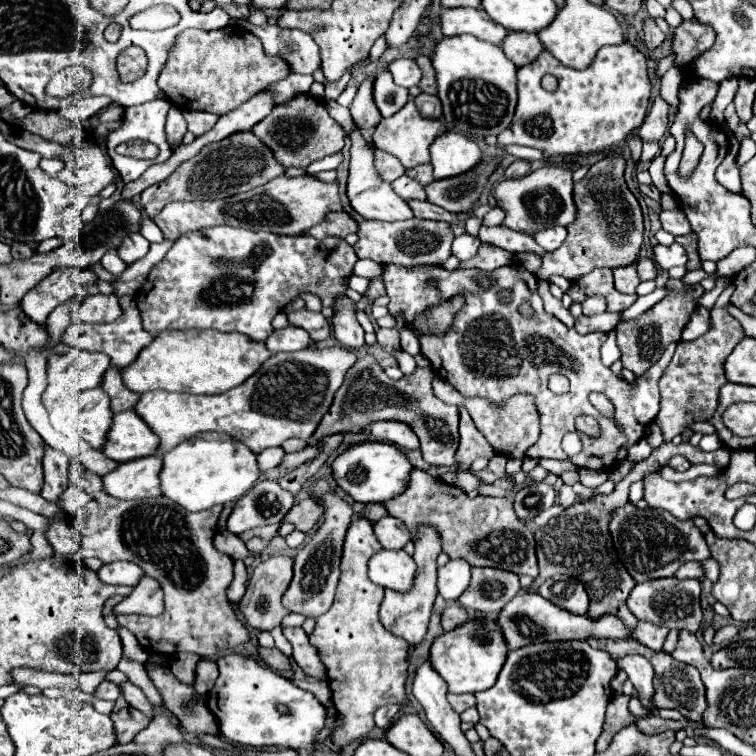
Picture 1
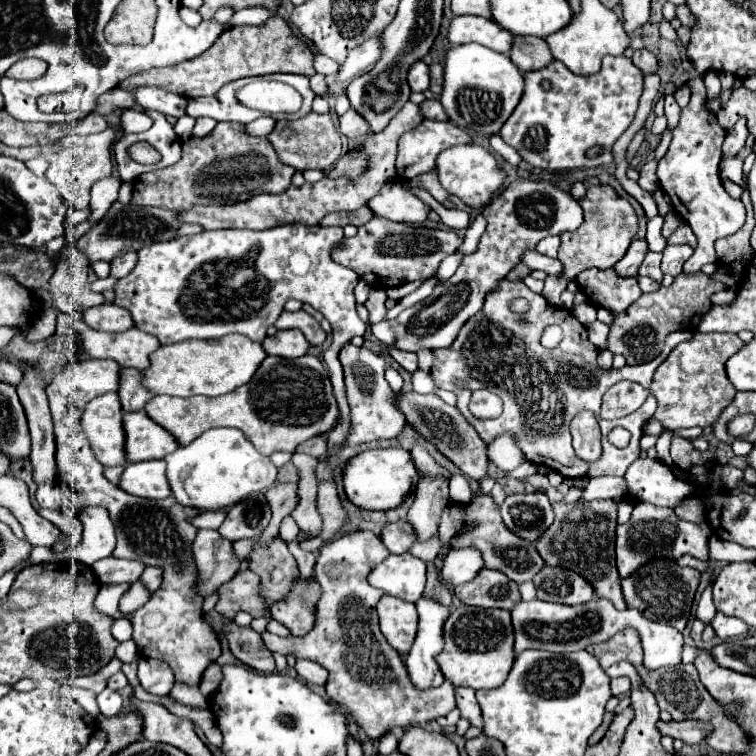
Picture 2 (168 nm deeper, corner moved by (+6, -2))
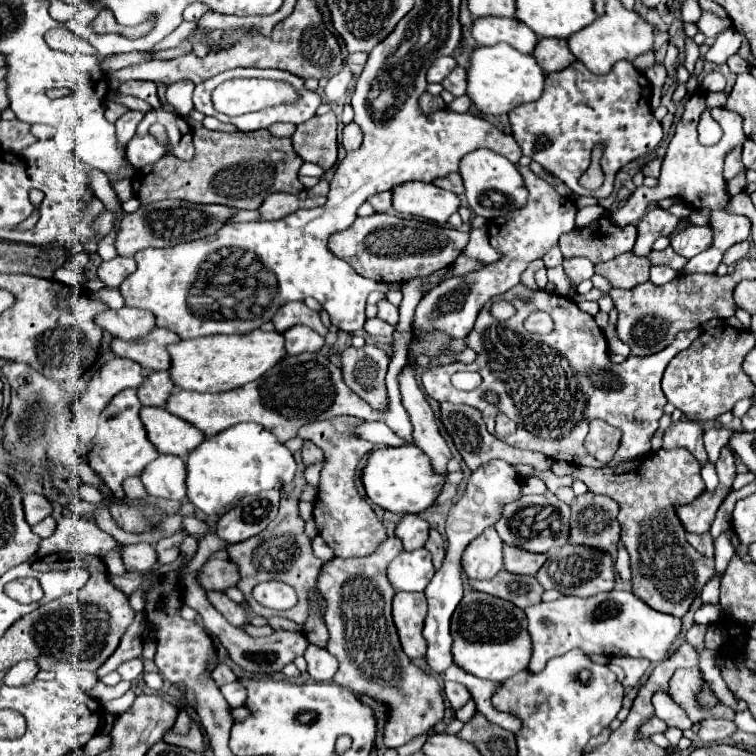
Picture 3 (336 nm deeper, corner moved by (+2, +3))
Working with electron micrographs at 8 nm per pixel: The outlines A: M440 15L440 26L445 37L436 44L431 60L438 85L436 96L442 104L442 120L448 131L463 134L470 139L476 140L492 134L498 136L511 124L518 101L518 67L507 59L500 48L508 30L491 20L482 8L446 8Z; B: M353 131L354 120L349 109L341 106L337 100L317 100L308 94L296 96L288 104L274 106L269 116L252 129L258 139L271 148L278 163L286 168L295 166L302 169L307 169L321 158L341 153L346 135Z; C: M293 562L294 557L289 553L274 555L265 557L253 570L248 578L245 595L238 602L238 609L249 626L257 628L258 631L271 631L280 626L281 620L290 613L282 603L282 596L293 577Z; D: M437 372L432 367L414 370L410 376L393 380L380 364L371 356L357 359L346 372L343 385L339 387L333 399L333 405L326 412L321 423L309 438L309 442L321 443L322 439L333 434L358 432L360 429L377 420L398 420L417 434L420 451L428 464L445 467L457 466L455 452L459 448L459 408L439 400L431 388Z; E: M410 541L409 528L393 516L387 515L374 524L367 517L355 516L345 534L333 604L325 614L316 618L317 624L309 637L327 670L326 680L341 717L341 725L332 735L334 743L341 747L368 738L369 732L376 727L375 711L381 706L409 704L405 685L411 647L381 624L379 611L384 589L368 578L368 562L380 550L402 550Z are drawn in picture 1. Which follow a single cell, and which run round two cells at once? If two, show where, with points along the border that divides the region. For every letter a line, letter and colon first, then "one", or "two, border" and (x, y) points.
A: two, border (445, 37), (469, 33), (478, 39), (499, 46)
B: two, border (324, 101), (324, 107), (346, 134)
C: one
D: one
E: two, border (374, 524), (373, 533), (382, 548)

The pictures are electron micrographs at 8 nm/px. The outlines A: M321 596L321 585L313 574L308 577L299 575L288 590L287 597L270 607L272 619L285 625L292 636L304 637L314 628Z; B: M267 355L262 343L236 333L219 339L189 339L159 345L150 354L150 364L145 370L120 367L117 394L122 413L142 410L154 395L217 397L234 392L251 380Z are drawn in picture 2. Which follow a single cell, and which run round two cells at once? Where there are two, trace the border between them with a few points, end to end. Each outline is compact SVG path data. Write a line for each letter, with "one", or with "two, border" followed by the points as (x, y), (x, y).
A: one
B: two, border (141, 371), (141, 384), (153, 395)

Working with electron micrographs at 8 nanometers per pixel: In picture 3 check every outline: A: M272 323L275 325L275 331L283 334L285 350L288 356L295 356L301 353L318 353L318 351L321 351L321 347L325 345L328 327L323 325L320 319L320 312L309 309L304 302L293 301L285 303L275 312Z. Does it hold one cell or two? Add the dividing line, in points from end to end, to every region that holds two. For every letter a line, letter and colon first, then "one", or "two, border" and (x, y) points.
A: two, border (282, 333), (295, 324), (303, 324), (324, 336)

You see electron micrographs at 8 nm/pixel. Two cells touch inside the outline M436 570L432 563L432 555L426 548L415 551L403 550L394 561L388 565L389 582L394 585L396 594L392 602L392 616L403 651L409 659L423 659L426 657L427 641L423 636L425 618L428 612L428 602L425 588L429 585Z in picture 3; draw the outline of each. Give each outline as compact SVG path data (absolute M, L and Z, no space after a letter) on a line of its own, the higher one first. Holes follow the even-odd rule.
M426 548L403 550L387 568L389 582L396 592L424 592L435 573L432 555Z
M396 592L392 616L403 651L409 659L426 657L427 641L423 636L423 628L427 612L425 592Z

